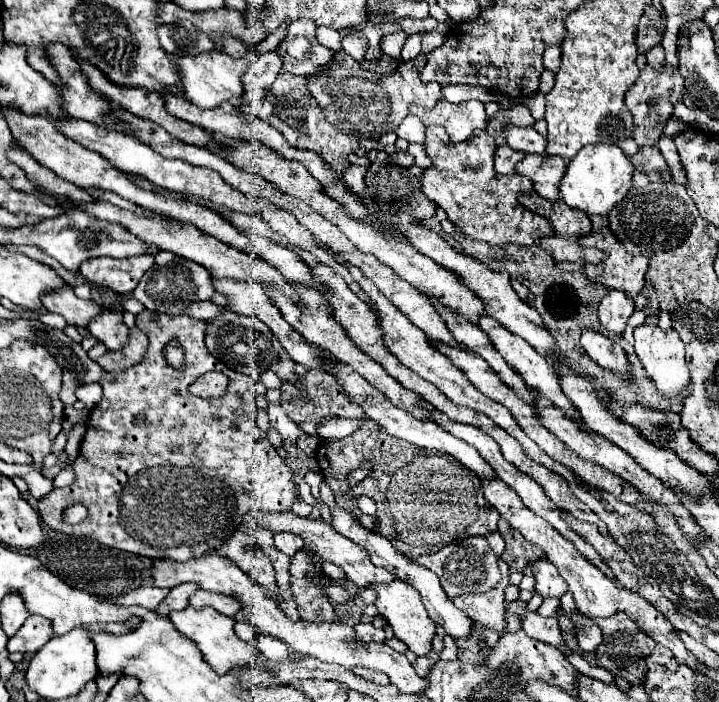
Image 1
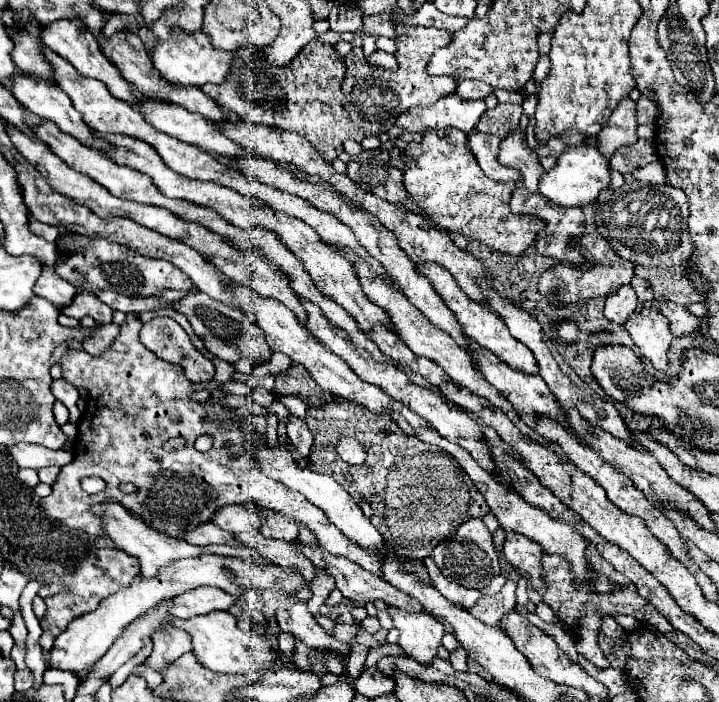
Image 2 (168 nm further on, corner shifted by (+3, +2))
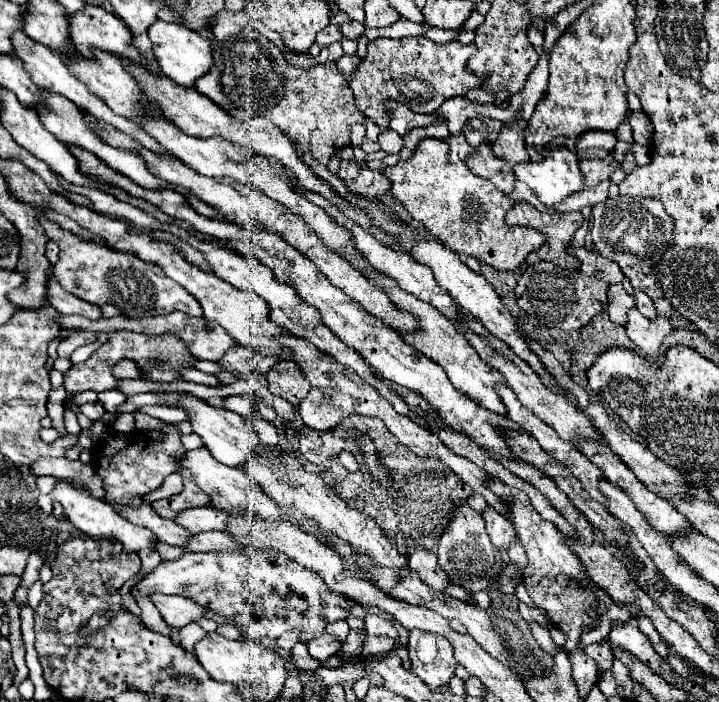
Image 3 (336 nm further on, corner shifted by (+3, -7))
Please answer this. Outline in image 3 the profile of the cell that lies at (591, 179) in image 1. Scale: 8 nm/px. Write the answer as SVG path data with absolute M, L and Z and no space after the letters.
M567 147L553 149L539 163L527 161L515 165L515 177L527 183L547 207L561 203L567 195L583 189L583 173L577 165L577 155Z

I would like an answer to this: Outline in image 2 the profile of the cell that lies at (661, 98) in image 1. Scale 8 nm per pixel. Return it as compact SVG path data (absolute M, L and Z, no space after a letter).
M627 98L623 100L615 112L611 114L611 118L607 120L605 128L597 134L599 140L599 150L611 158L611 154L615 150L619 150L621 146L629 146L637 140L637 102Z

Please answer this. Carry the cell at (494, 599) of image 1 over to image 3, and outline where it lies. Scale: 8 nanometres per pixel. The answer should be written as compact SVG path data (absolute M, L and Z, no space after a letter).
M407 545L407 557L409 567L419 573L419 577L435 591L443 591L449 585L447 573L439 567L437 555L429 549L415 549L413 545Z

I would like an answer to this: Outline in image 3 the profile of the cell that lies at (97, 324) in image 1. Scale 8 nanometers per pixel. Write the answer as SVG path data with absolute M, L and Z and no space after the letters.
M49 275L49 281L47 281L47 303L57 313L63 313L63 315L83 315L87 319L101 319L99 307L95 307L95 305L67 293L59 285L59 281L55 281L53 275Z

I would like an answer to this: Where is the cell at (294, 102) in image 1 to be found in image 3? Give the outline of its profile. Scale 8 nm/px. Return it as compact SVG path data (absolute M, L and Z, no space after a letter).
M249 27L243 29L241 33L229 37L227 41L213 41L211 51L213 51L213 67L211 67L213 71L199 77L199 81L195 81L195 89L199 93L211 97L221 109L225 109L239 121L249 121L259 115L269 119L283 133L287 133L291 139L295 139L299 143L301 151L311 151L313 157L323 165L327 165L329 157L337 149L351 143L349 141L351 125L363 123L363 119L365 119L365 115L357 111L353 93L351 93L347 81L341 77L341 71L335 63L323 63L309 71L301 71L301 69L289 65L283 59L281 51L273 43L269 43L267 37L263 37L259 31L249 29Z

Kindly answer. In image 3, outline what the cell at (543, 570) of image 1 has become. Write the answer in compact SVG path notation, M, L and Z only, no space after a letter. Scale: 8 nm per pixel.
M487 507L483 511L483 519L485 519L485 525L487 525L487 533L491 537L491 543L495 547L501 547L501 549L507 549L515 537L515 529L513 529L513 523L503 517L503 513Z

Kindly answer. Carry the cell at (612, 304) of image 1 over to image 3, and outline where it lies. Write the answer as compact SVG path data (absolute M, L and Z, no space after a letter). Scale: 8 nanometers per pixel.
M611 285L609 289L609 305L607 305L607 313L611 317L611 321L625 325L627 323L627 309L631 309L635 305L633 297L623 289L623 285Z

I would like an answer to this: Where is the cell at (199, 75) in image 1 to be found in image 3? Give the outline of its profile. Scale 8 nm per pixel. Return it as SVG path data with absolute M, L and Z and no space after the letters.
M155 21L149 27L149 39L151 39L151 49L155 53L155 59L161 67L161 71L175 81L177 85L183 87L193 87L195 81L205 75L211 69L213 63L213 55L211 55L211 41L201 37L199 33L183 27L183 25L175 25L175 23L165 23L165 21Z

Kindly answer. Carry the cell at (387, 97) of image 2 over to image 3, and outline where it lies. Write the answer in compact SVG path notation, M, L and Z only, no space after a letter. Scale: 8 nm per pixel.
M403 37L403 39L375 39L375 41L369 41L369 45L367 45L367 57L361 61L359 69L355 71L353 81L349 83L349 87L351 87L353 95L355 95L357 109L359 109L359 111L363 111L363 113L365 113L365 117L369 117L373 123L377 123L377 125L381 127L381 131L385 131L385 129L387 129L387 123L389 123L389 117L387 117L387 113L385 113L385 101L387 101L387 99L395 99L395 101L399 101L399 103L405 103L405 105L413 107L413 109L415 109L415 113L435 113L435 111L439 109L439 105L443 105L443 101L453 99L453 97L466 97L457 95L467 93L471 87L483 85L485 77L475 77L475 73L471 73L471 71L467 69L467 61L469 61L469 57L471 57L475 51L477 51L477 49L475 49L475 45L463 45L463 43L459 43L459 41L451 41L451 43L433 43L433 41L431 41L431 39L427 39L427 37Z

